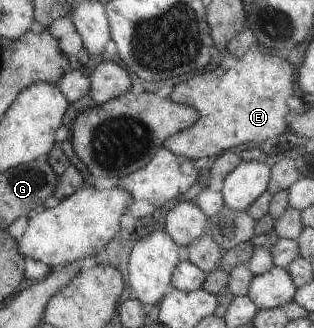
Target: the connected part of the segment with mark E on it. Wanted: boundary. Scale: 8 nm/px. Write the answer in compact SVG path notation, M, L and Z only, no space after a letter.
M255 48L240 57L224 50L217 67L178 83L167 96L174 103L195 109L198 119L190 127L166 138L161 147L200 163L240 143L262 143L279 136L288 125L284 116L288 112L286 99L292 95L292 89L294 67L283 57L276 53L262 54Z

